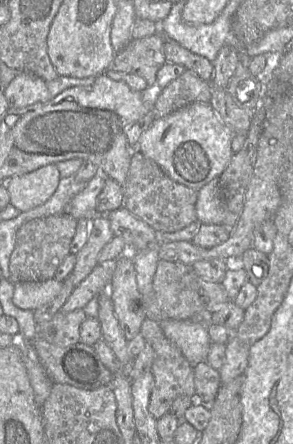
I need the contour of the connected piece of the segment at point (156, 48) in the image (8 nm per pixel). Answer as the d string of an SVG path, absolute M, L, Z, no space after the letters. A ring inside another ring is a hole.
M163 33L131 39L123 50L115 54L108 69L143 77L151 88L156 84L158 71L167 62L163 50L166 41Z

